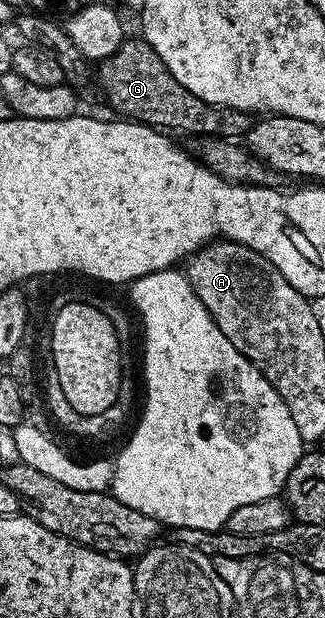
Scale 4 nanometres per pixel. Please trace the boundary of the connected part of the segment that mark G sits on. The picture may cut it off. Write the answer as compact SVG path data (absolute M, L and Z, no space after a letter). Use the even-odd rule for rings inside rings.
M141 37L128 38L108 59L102 60L99 67L99 87L107 98L116 116L128 121L143 123L147 127L157 127L167 133L184 131L187 135L198 137L214 137L228 141L238 140L246 136L253 119L248 112L214 107L201 97L193 97L173 73L157 57L157 53ZM239 135L239 136L238 136Z

